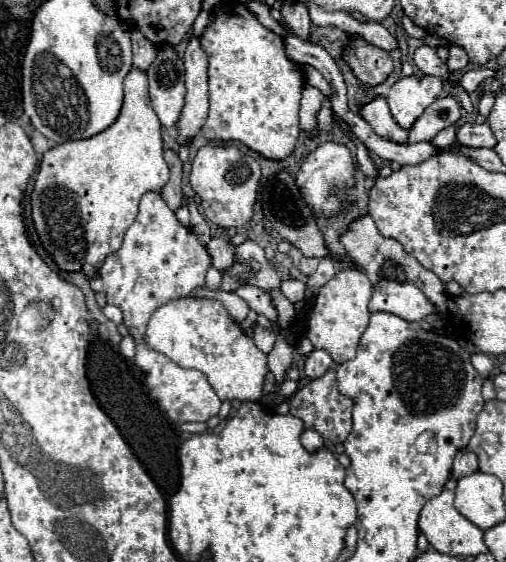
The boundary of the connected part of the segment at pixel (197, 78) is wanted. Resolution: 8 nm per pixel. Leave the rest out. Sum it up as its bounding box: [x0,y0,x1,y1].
[177,36,209,144]

